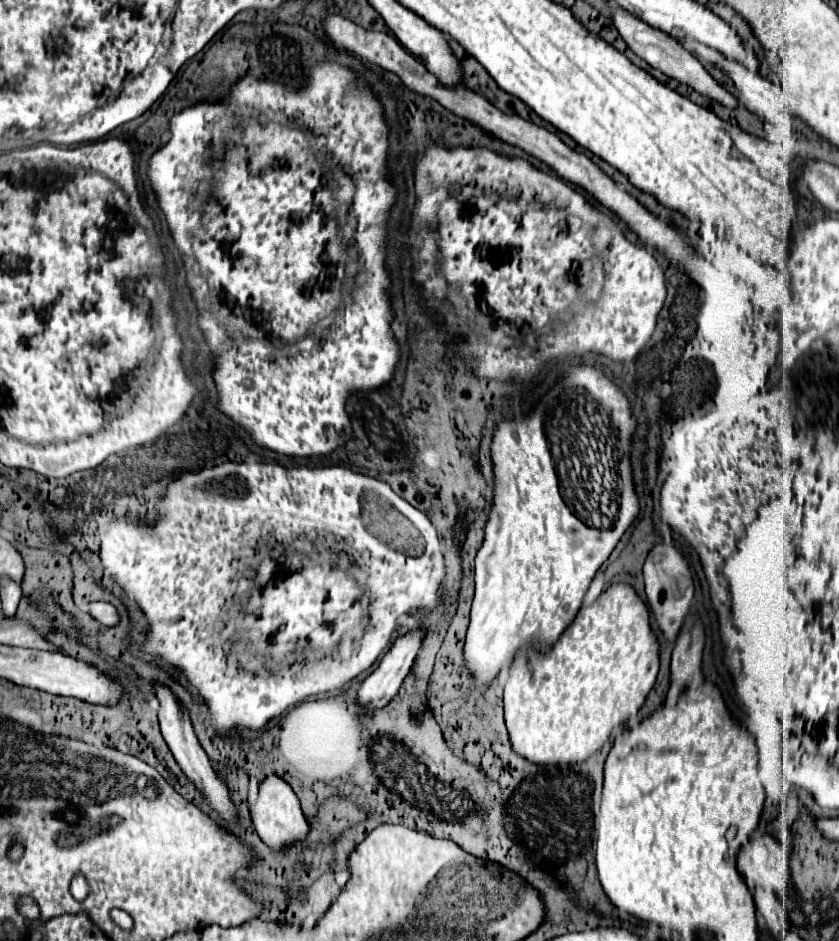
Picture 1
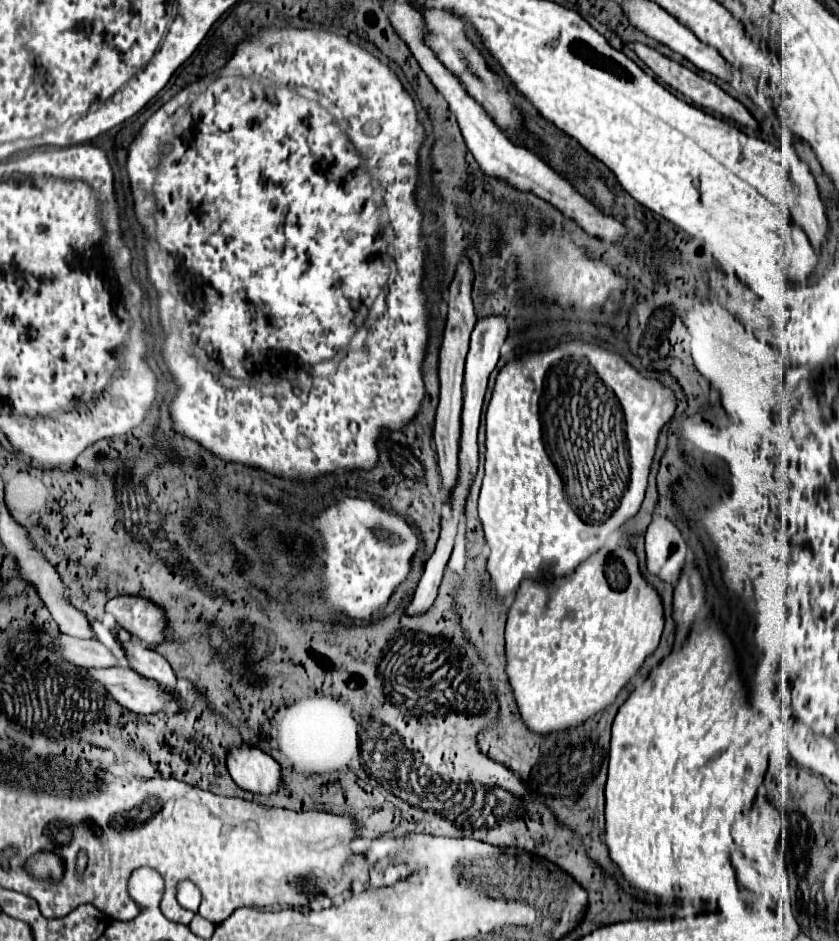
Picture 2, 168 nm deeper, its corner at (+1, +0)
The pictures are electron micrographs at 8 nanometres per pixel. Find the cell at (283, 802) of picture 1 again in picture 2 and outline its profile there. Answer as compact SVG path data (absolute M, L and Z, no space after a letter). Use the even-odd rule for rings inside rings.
M231 749L227 759L229 773L241 789L253 795L271 795L281 791L281 767L277 761L273 761L271 755L263 753L261 749Z

